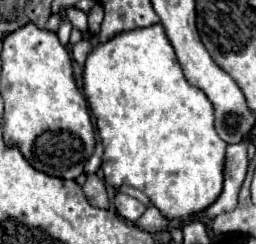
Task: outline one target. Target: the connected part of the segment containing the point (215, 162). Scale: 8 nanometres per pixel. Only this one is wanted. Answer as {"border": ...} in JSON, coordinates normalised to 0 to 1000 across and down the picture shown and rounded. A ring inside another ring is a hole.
{"border":[[[602,98],[602,107],[578,107],[578,115],[531,115],[531,123],[508,123],[508,131],[477,131],[461,148],[445,148],[438,164],[422,164],[414,180],[391,180],[391,172],[367,172],[367,205],[344,221],[344,246],[336,246],[336,270],[328,270],[328,369],[336,369],[336,393],[344,393],[344,418],[352,418],[352,451],[359,467],[375,475],[375,525],[395,574],[398,598],[406,598],[406,639],[398,639],[398,705],[406,705],[406,738],[461,770],[477,754],[500,754],[500,762],[523,762],[539,779],[563,779],[570,770],[570,803],[586,811],[586,836],[609,844],[656,902],[695,902],[695,910],[734,910],[750,902],[758,885],[789,877],[813,844],[828,844],[859,787],[867,787],[867,762],[875,762],[875,639],[883,639],[883,582],[859,574],[859,557],[844,549],[844,525],[836,525],[836,443],[828,443],[828,418],[797,393],[797,377],[781,377],[781,361],[734,344],[734,328],[719,320],[719,295],[703,279],[703,254],[688,246],[688,213],[648,148],[648,123],[633,98]]]}

